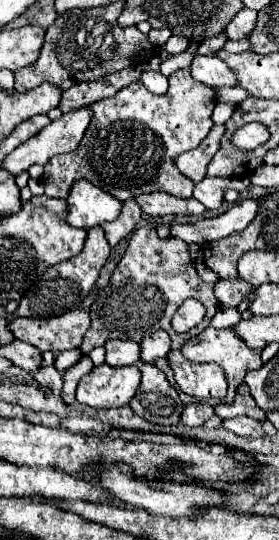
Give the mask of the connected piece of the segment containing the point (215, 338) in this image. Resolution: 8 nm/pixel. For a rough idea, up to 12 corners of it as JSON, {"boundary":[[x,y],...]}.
{"boundary":[[206,328],[180,352],[192,362],[216,362],[234,400],[246,372],[262,366],[260,350],[232,330]]}

